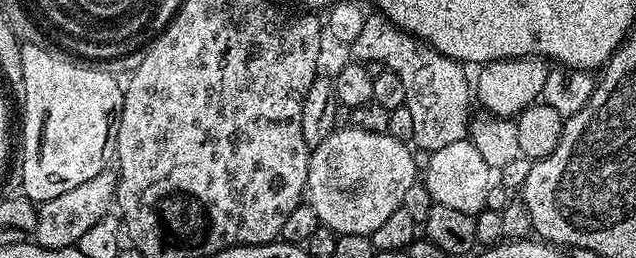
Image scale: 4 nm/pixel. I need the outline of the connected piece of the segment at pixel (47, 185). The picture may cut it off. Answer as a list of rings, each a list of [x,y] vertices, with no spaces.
[[[21,44],[20,47],[24,80],[24,162],[20,165],[20,181],[24,184],[23,196],[33,203],[55,199],[94,179],[94,175],[105,172],[113,164],[124,102],[121,82],[115,76],[100,67],[91,69],[88,63],[75,65],[46,48],[43,44]]]

